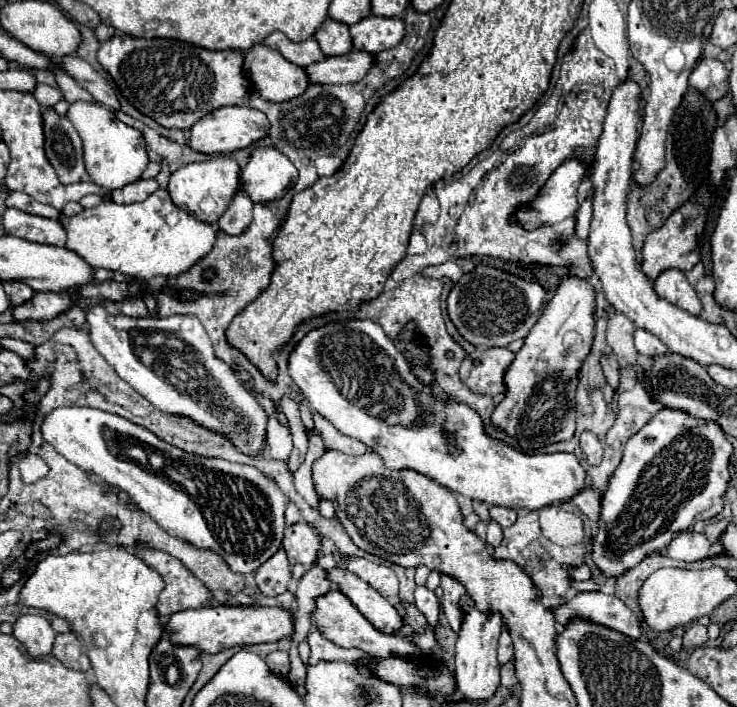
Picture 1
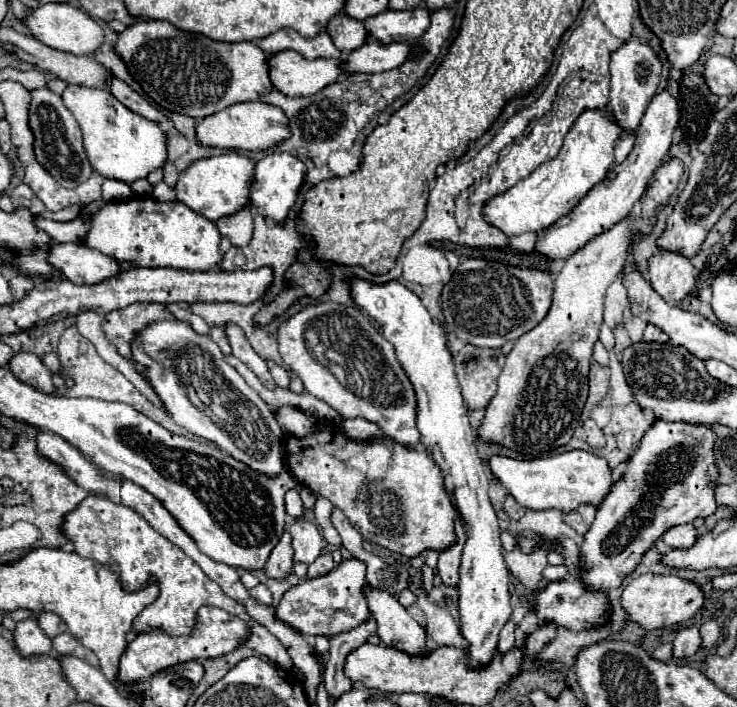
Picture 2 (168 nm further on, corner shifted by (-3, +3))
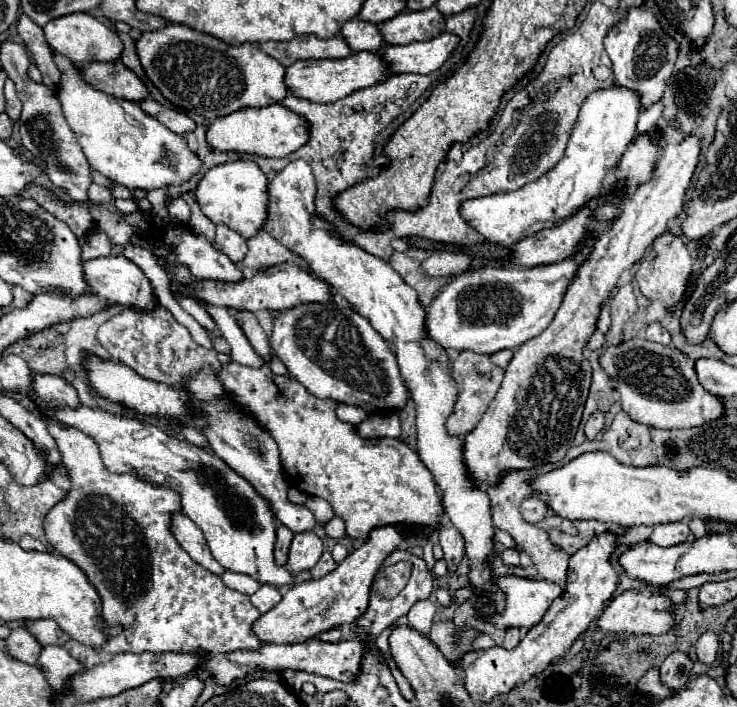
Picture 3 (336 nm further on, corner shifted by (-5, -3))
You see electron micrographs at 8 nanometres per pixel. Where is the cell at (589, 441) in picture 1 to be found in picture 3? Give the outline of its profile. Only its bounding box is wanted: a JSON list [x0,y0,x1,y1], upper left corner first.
[586,412,604,440]

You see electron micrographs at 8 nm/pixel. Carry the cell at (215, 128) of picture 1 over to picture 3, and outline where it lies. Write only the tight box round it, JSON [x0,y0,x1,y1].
[206,104,310,158]

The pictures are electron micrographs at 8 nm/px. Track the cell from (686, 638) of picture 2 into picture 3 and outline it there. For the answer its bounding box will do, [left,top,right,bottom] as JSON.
[660,652,692,690]

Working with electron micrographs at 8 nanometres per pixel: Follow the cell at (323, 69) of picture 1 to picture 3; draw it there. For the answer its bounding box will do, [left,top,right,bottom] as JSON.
[380,32,460,74]

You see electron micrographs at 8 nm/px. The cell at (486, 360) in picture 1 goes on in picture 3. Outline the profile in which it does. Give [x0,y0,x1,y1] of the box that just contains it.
[446,350,504,436]

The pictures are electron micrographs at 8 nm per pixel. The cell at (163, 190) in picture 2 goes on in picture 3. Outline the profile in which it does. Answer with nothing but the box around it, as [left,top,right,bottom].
[168,198,190,224]

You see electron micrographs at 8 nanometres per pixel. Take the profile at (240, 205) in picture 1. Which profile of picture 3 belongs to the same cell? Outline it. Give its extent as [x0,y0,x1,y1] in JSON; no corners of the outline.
[216,226,248,262]

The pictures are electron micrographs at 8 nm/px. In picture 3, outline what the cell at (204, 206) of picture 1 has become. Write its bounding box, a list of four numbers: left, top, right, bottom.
[194,160,268,238]

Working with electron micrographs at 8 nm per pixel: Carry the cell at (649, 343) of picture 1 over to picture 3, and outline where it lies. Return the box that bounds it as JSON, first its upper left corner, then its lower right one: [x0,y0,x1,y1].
[644,324,670,344]

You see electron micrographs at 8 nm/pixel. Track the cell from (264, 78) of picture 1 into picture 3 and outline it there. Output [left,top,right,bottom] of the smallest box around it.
[286,52,390,104]

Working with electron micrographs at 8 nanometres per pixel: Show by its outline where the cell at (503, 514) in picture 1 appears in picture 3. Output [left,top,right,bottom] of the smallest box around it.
[520,496,550,524]

